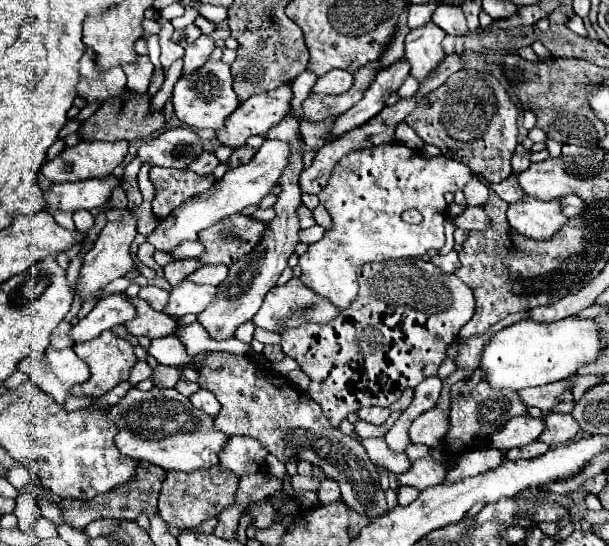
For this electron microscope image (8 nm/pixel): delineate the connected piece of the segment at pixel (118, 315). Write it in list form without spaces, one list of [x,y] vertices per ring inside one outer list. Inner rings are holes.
[[[126,293],[106,295],[96,303],[96,307],[84,319],[78,321],[76,327],[72,327],[70,337],[74,343],[90,341],[98,337],[102,331],[126,323],[132,317],[136,317],[136,307]]]

